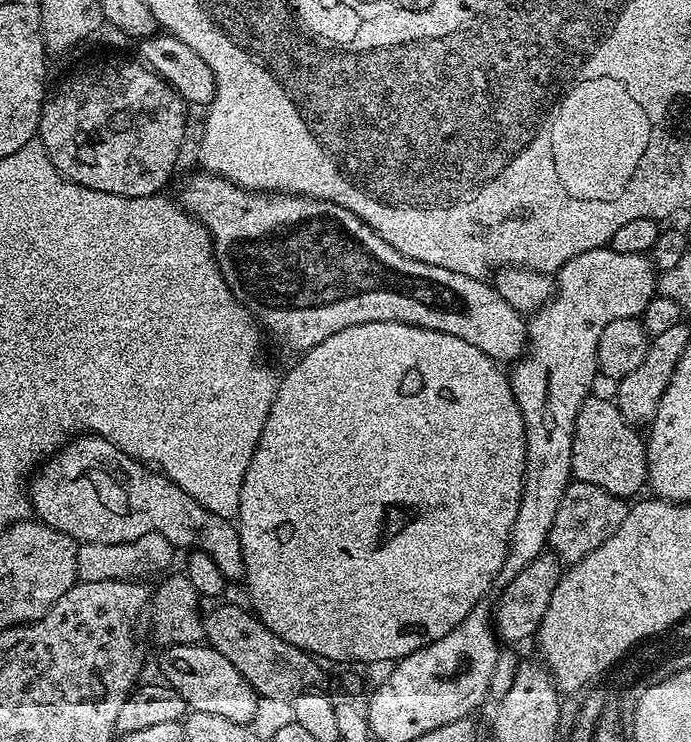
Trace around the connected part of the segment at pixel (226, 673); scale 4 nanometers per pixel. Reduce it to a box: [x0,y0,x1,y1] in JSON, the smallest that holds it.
[160,642,258,725]

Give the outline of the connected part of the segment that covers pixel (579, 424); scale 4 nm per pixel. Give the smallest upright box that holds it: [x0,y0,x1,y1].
[572,394,648,498]

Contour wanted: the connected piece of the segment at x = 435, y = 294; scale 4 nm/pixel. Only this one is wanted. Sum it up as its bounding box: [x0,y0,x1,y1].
[178,174,528,362]

